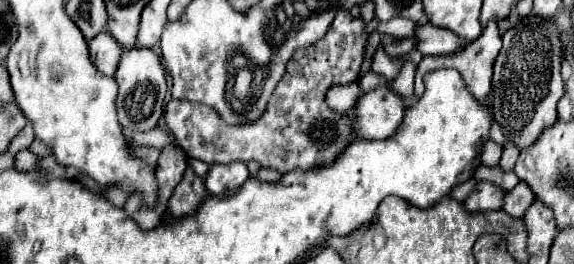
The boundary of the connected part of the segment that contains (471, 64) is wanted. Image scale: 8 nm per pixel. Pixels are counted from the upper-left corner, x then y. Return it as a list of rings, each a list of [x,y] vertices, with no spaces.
[[[489,23],[487,29],[481,33],[479,39],[475,39],[473,43],[469,43],[463,51],[459,51],[459,55],[435,55],[435,57],[423,57],[421,63],[417,65],[417,73],[415,73],[415,95],[421,97],[423,95],[423,77],[431,71],[437,69],[457,69],[461,73],[461,77],[465,79],[469,91],[478,101],[483,101],[491,93],[491,75],[493,75],[493,61],[497,57],[501,49],[501,35],[497,31],[497,23]]]

